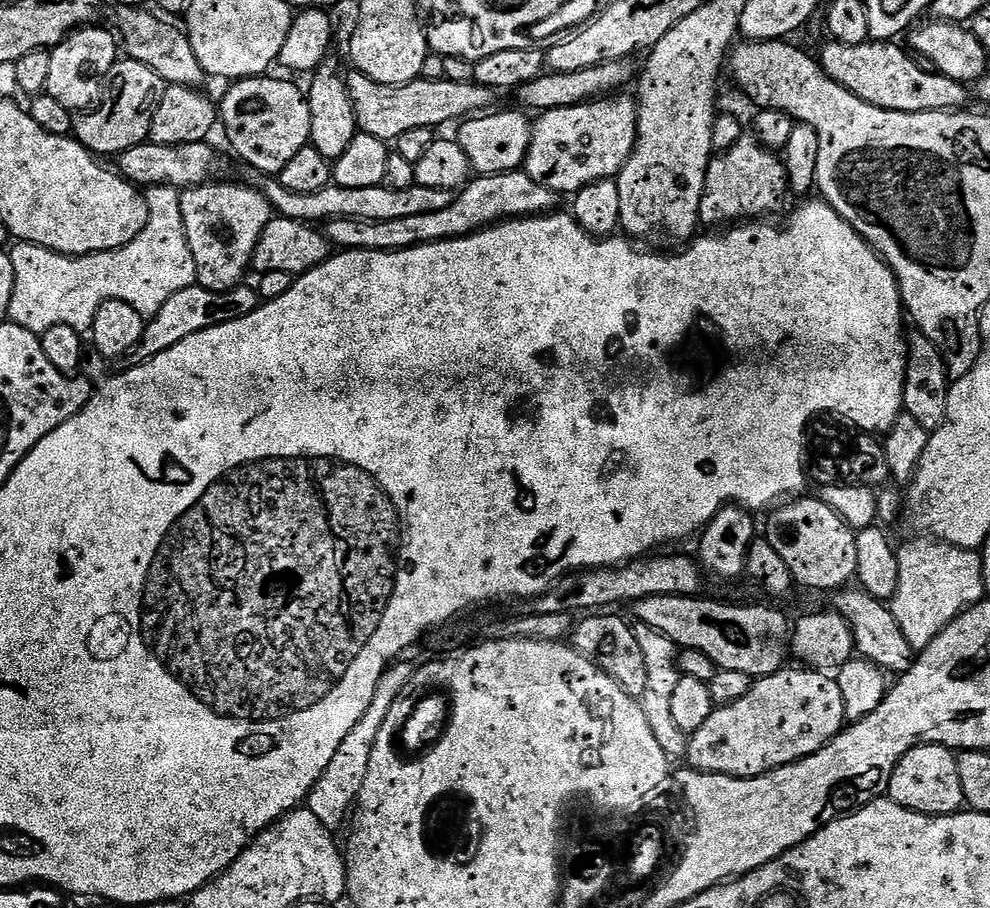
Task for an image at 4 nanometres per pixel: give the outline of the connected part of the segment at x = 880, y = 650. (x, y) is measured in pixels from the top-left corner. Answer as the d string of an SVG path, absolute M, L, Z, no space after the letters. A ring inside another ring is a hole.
M845 586L839 589L831 600L831 607L839 616L846 618L853 634L856 635L856 652L863 659L893 674L905 672L909 668L914 659L914 651L902 634L902 629L898 626L891 607L885 601L865 592L860 586Z

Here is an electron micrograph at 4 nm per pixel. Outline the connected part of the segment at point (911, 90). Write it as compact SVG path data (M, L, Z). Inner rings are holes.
M833 39L827 43L818 53L820 67L831 80L862 98L862 102L870 102L870 106L895 112L951 112L967 105L964 103L968 100L968 92L970 96L969 85L929 70L919 59L913 58L907 51L904 53L899 43L844 44Z

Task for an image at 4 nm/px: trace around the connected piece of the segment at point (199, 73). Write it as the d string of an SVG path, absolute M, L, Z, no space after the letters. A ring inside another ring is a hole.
M120 4L109 14L107 23L118 37L123 51L124 48L128 51L125 52L127 59L137 60L150 66L150 70L154 70L164 79L165 85L177 84L183 88L203 89L206 74L202 70L202 62L198 62L194 54L194 46L190 46L187 31L183 27L175 28L174 25L159 20L164 18L155 11L152 12L147 12L144 8L131 8L128 4Z

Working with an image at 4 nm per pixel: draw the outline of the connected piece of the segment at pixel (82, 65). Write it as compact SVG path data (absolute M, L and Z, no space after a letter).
M80 26L68 32L59 44L51 49L50 78L46 95L62 102L73 114L83 114L96 107L106 87L108 71L118 59L118 40L107 27Z

